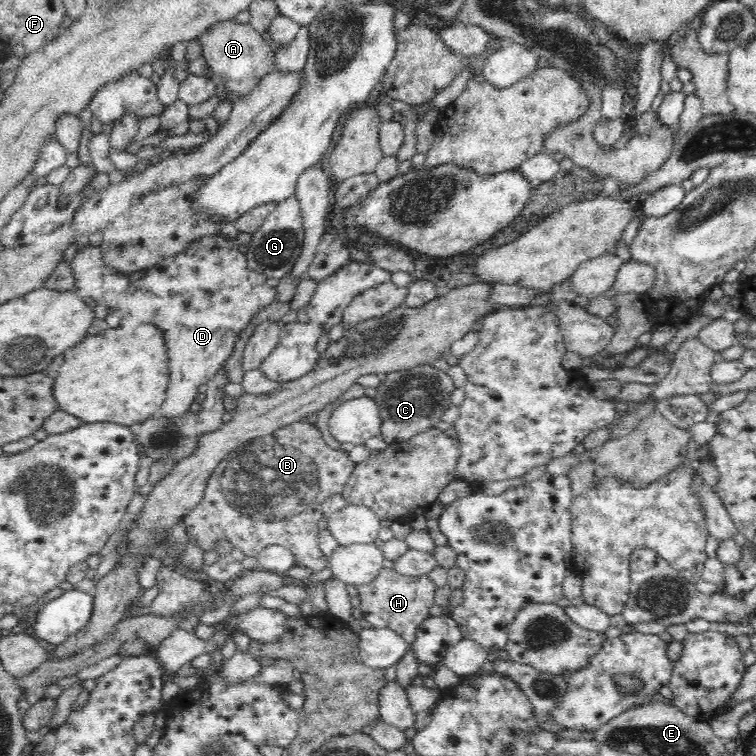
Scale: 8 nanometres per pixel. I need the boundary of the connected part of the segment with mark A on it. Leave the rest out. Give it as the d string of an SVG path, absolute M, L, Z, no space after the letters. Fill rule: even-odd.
M220 20L219 23L212 24L202 36L198 36L196 41L200 45L201 54L203 54L207 65L212 73L221 79L226 90L234 94L236 97L248 94L260 80L268 73L275 71L274 69L274 50L273 46L248 22L240 24L233 20Z

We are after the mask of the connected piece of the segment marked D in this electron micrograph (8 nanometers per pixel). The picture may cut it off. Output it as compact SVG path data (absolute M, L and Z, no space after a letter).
M221 233L200 237L192 241L176 256L169 256L153 268L144 272L130 272L128 276L113 272L105 265L101 247L86 244L78 249L71 268L74 274L78 295L87 302L100 302L108 313L120 317L121 326L152 326L164 334L169 358L169 381L163 406L154 418L182 418L188 416L189 406L199 394L198 388L216 376L232 356L240 334L246 330L250 320L260 310L265 310L276 298L278 279L266 277L247 266L246 255L238 249L236 239L228 239Z

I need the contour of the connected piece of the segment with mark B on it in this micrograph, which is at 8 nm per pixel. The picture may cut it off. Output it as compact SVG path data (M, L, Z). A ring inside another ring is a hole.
M300 421L289 424L284 428L279 428L272 434L252 439L251 441L237 446L234 450L231 450L220 461L220 464L217 465L216 470L212 472L212 476L208 478L206 490L200 504L198 504L192 512L189 512L183 518L188 538L193 538L205 552L213 550L220 538L227 538L230 543L232 543L232 547L240 549L240 551L244 553L245 557L256 558L258 557L258 554L264 550L264 548L280 545L284 546L290 553L293 554L294 564L312 569L312 574L320 572L323 568L328 567L328 558L324 557L324 553L322 553L322 550L320 549L318 540L321 530L317 528L317 522L322 520L323 517L321 506L326 498L330 498L330 496L334 496L335 494L341 494L343 488L348 482L349 476L353 473L355 464L350 460L346 451L332 449L328 446L328 444L326 444L326 442L324 442L324 438L322 436L324 436L324 434L322 434L315 424L308 423L307 421Z

